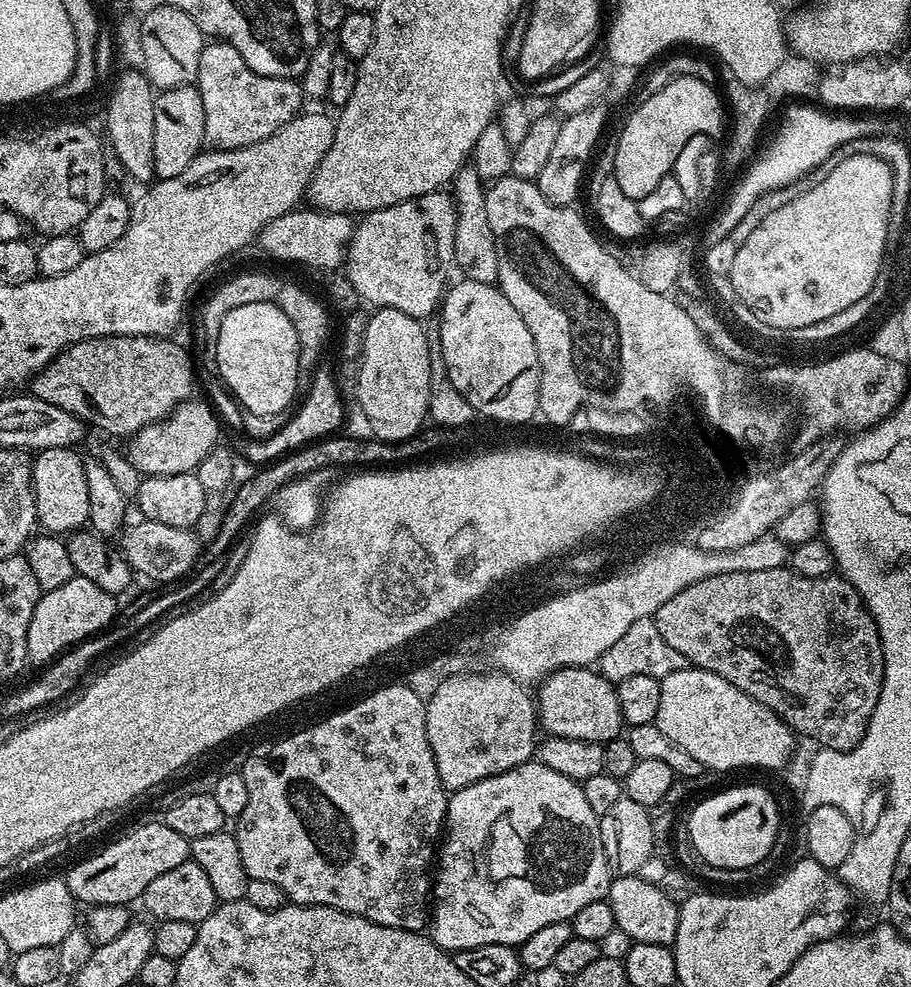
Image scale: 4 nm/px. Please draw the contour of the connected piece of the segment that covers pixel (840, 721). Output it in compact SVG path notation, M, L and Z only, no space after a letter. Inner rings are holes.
M785 566L774 570L750 570L749 572L739 572L738 574L718 574L714 578L702 578L702 582L694 582L694 586L686 586L670 598L670 602L662 602L658 606L654 617L658 626L658 634L666 638L668 645L673 650L678 650L682 658L686 658L689 665L694 668L701 668L710 674L718 674L726 678L738 690L745 692L750 699L756 700L762 706L766 706L778 718L787 722L793 733L809 736L822 748L838 750L839 752L849 752L866 734L866 726L874 714L874 706L878 706L878 698L882 694L882 678L884 677L884 655L882 654L882 642L878 634L878 626L874 618L868 612L868 607L864 605L864 600L854 590L850 581L844 579L839 574L823 576L822 578L806 578L802 574L793 572L791 567Z

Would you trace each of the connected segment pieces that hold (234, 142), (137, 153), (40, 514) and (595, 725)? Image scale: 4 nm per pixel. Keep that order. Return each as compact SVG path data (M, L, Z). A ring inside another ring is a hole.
M223 42L205 43L202 58L198 58L198 74L194 86L202 94L202 110L206 114L204 143L209 149L217 152L245 148L254 142L262 142L262 138L270 138L270 134L282 130L282 126L293 120L302 108L302 93L295 79L283 80L277 76L263 76L250 70L242 54L238 54L234 46Z
M122 71L108 96L108 113L104 124L108 127L110 149L118 156L125 173L136 180L151 181L154 170L154 106L157 93L143 71Z
M75 447L51 448L35 453L32 460L32 493L39 527L48 534L71 534L88 524L90 490L86 490L85 457L80 457Z
M591 667L560 668L557 672L549 672L539 688L538 724L543 731L545 728L548 736L582 738L606 745L621 735L625 723L618 706L616 685L601 676L599 671Z

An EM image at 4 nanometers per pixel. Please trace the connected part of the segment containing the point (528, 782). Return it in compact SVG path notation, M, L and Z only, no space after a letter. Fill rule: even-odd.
M529 762L514 770L482 778L482 782L474 782L465 788L455 789L449 795L446 827L443 829L442 843L438 848L438 867L434 872L434 907L430 912L430 935L434 943L449 954L495 944L519 946L522 942L526 942L526 938L530 938L530 934L542 930L542 926L550 926L550 922L563 920L570 922L578 914L578 910L582 910L582 906L590 906L590 902L605 899L613 879L614 873L608 867L608 859L602 846L600 817L596 816L594 810L590 810L590 806L586 803L583 787L577 781L566 778L566 774L550 770L550 766Z

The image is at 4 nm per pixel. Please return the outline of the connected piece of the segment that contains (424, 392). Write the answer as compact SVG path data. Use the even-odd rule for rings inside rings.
M376 308L369 315L355 399L360 400L375 439L409 440L425 427L430 402L430 337L424 333L424 327L410 314L393 308Z

